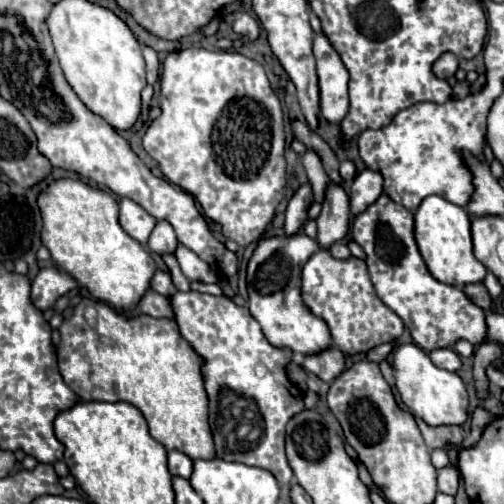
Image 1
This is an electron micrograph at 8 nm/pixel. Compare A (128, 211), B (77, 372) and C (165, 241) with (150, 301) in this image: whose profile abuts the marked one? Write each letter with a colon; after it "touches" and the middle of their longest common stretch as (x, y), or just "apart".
A: apart
B: touches (154, 317)
C: apart

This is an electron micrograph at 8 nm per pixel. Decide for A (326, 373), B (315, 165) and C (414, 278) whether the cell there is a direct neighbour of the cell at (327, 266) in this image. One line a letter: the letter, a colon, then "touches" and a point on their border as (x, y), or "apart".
A: touches (339, 349)
B: apart
C: touches (380, 297)

